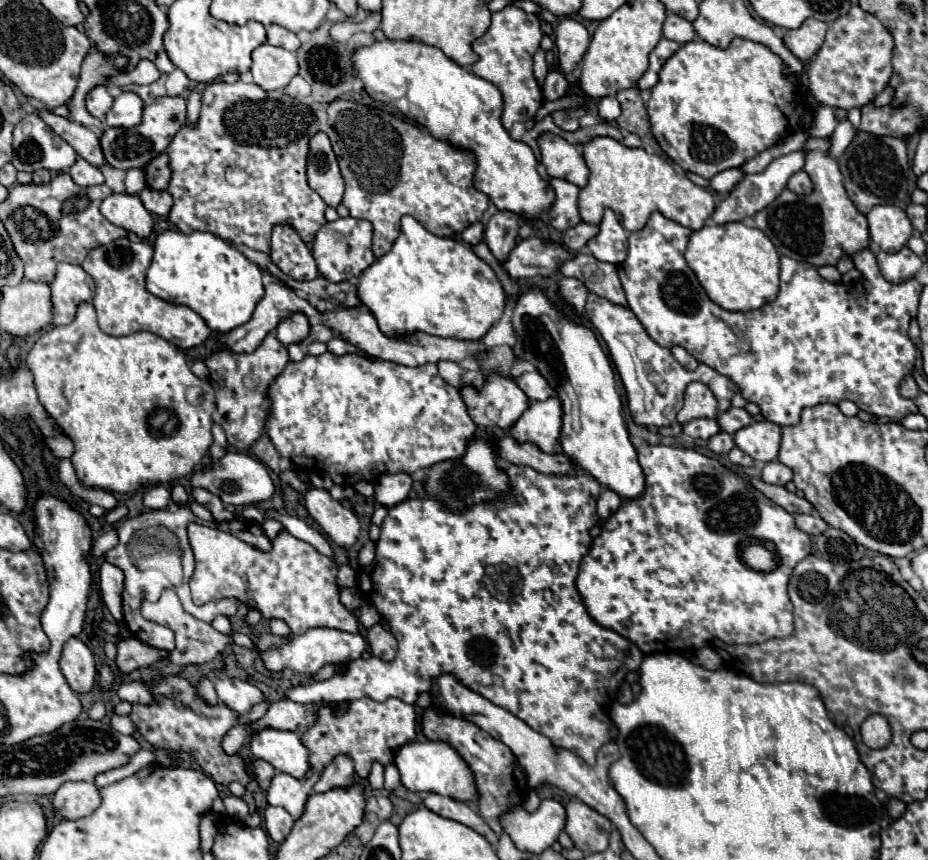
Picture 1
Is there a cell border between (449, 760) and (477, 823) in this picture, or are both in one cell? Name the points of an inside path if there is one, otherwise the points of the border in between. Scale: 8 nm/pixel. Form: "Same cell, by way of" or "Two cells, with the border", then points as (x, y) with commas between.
Two cells, with the border (428, 794), (437, 793), (438, 795), (443, 795), (444, 797), (449, 797), (450, 799), (455, 799), (456, 801), (474, 807)

